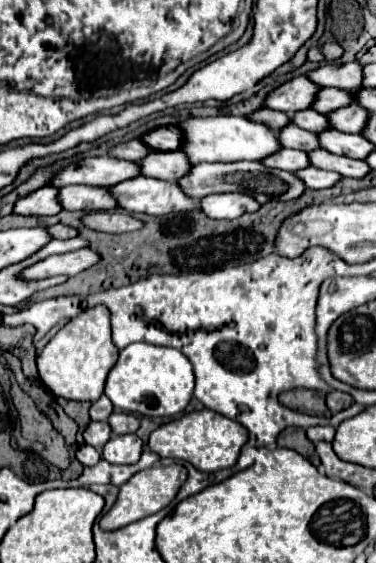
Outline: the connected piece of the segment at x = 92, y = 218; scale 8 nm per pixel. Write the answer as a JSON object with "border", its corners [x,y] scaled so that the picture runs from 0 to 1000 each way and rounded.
{"border":[[[234,377],[213,391],[229,405],[271,412],[340,412],[378,401],[378,394],[367,394],[362,387],[314,377]]]}

